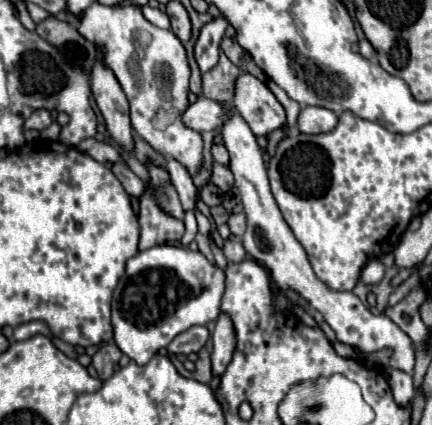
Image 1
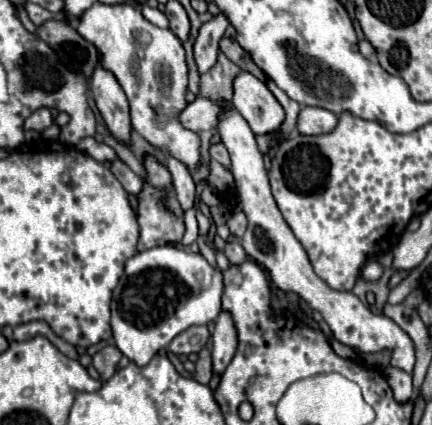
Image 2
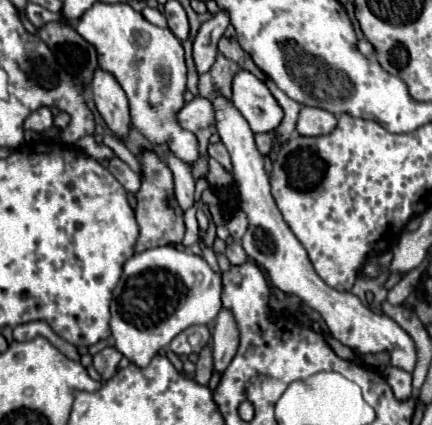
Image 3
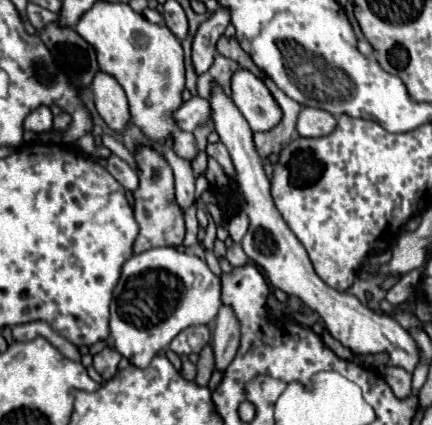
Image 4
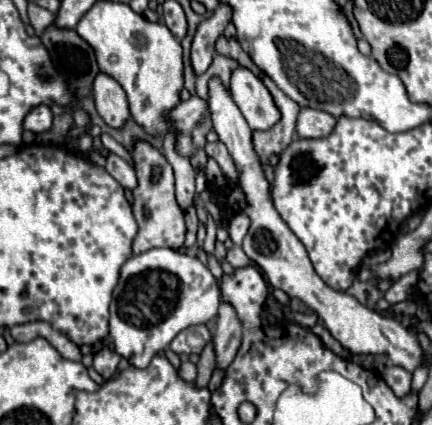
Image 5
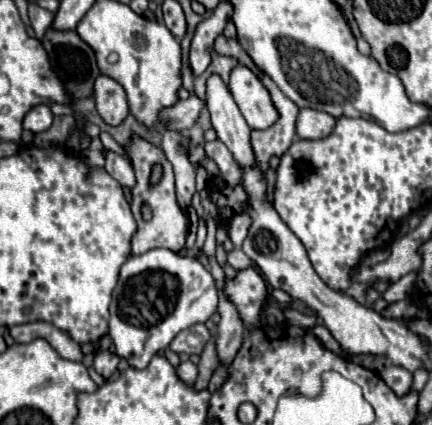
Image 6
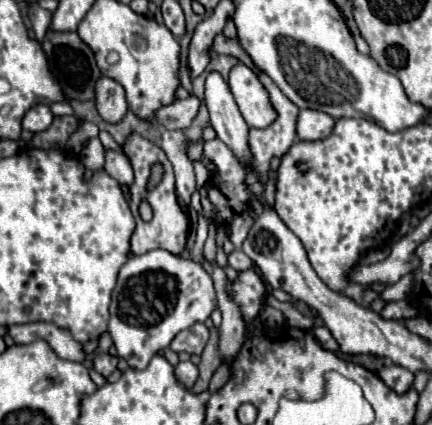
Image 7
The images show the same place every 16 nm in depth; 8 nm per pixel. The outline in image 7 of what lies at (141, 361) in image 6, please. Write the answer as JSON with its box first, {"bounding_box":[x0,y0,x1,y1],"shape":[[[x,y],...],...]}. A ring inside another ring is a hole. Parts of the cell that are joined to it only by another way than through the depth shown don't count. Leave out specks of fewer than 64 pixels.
{"bounding_box":[108,248,216,370],"shape":[[[158,248],[128,258],[120,268],[118,284],[110,302],[108,332],[118,356],[122,356],[130,368],[142,370],[154,354],[170,346],[178,332],[196,322],[206,322],[216,304],[214,280],[200,262]]]}

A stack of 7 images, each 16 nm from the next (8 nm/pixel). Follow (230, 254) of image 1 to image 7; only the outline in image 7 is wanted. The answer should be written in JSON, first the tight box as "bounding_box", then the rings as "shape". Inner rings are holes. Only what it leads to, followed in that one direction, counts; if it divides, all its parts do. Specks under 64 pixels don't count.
{"bounding_box":[228,248,254,270],"shape":[[[236,248],[234,252],[230,252],[228,254],[228,264],[234,268],[234,270],[248,270],[248,268],[252,268],[254,264],[252,264],[252,260],[240,250],[240,248]]]}

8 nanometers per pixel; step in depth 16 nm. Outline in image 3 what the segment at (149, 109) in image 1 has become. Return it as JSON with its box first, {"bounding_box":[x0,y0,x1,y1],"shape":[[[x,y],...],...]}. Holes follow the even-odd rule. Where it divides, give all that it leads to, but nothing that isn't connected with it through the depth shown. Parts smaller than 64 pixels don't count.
{"bounding_box":[76,4,200,168],"shape":[[[92,4],[78,20],[76,32],[96,46],[100,68],[112,72],[124,88],[130,102],[132,126],[152,144],[168,148],[192,168],[200,156],[198,138],[194,132],[180,128],[176,120],[176,112],[186,104],[186,60],[182,42],[168,28],[150,24],[130,4]]]}

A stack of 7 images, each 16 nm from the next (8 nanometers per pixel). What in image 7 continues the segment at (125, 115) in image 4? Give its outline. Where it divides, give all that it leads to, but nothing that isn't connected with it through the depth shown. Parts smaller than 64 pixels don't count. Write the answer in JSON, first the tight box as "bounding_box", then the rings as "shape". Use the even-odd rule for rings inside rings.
{"bounding_box":[96,76,128,124],"shape":[[[100,76],[96,80],[96,108],[108,124],[118,124],[128,112],[124,88],[116,80]]]}

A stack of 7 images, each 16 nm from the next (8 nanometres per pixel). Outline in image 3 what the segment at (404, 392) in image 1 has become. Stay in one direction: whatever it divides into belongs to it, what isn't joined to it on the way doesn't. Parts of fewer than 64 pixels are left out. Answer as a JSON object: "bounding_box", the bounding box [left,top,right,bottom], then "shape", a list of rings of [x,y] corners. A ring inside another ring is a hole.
{"bounding_box":[386,366,412,400],"shape":[[[388,366],[386,368],[386,382],[390,384],[396,400],[408,400],[412,398],[412,374],[400,370],[400,368],[394,368],[394,366]]]}

